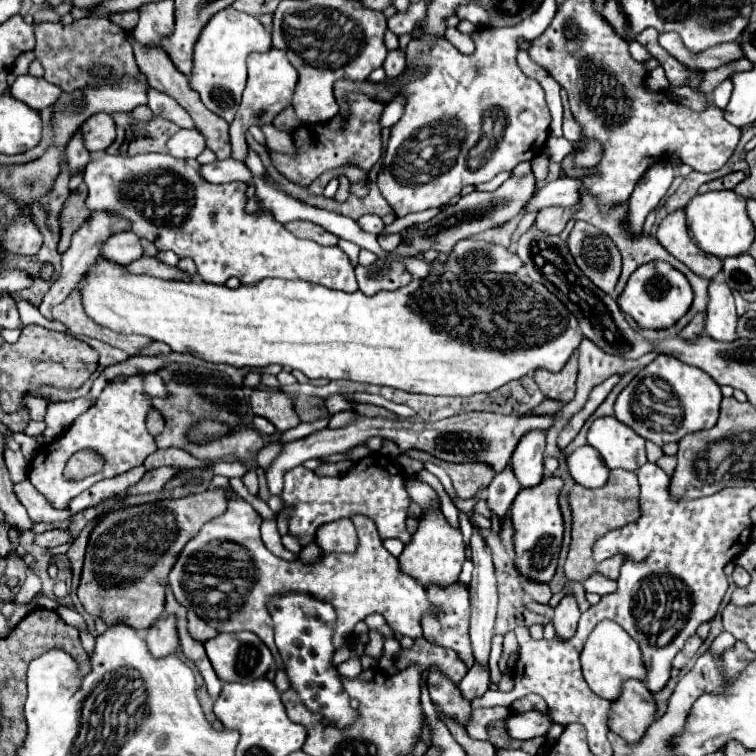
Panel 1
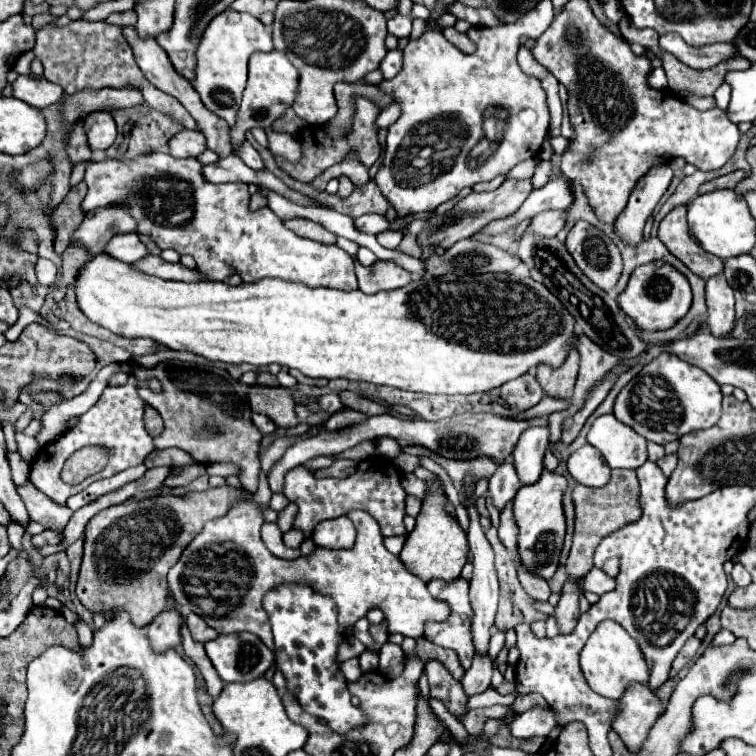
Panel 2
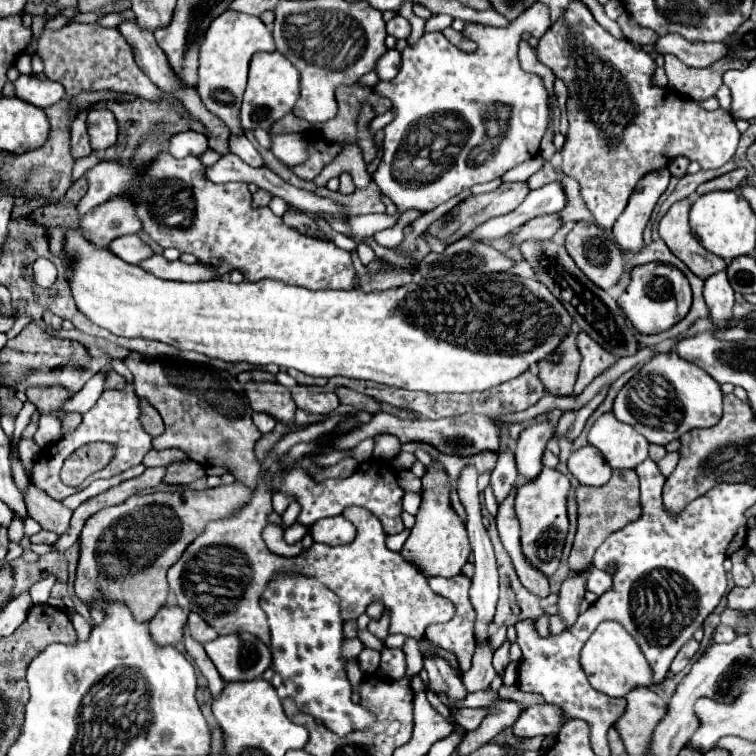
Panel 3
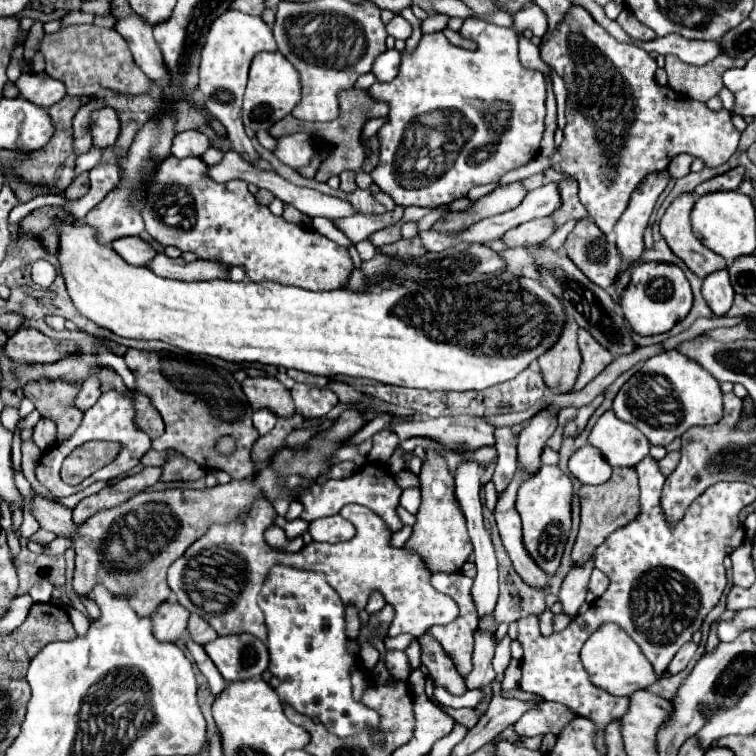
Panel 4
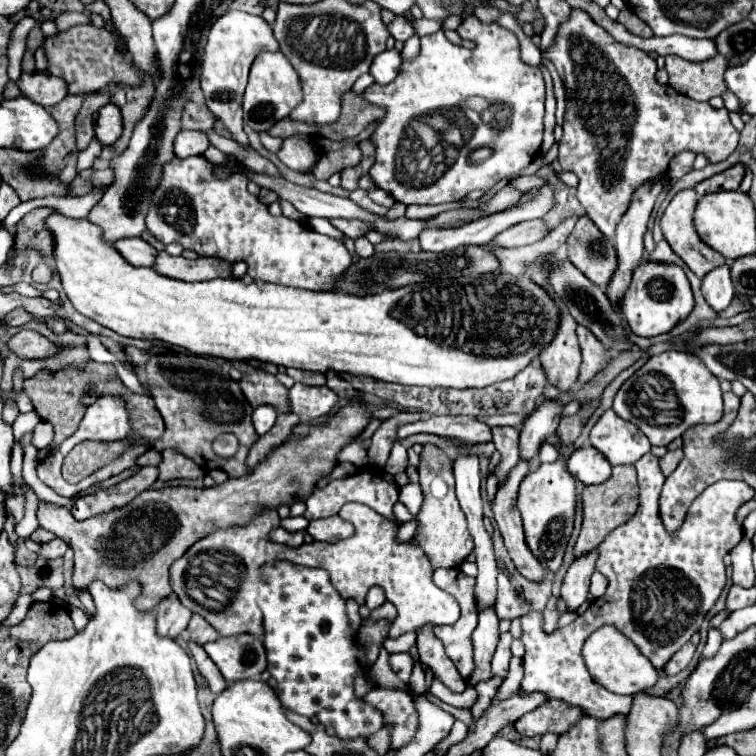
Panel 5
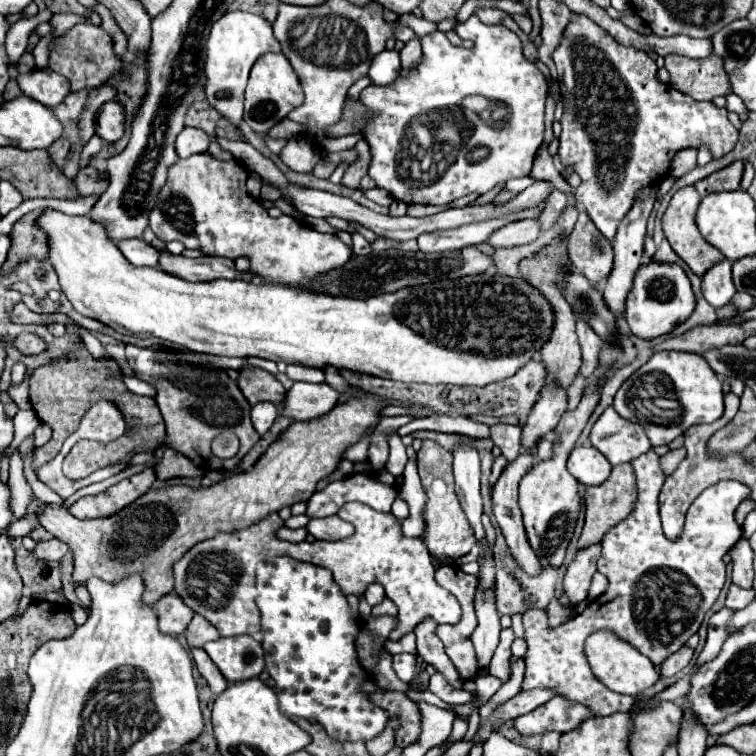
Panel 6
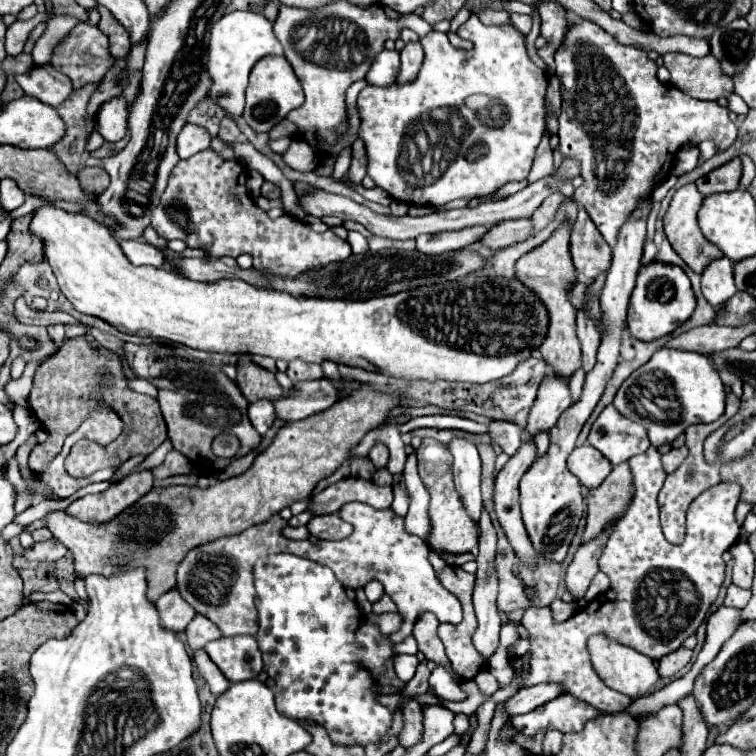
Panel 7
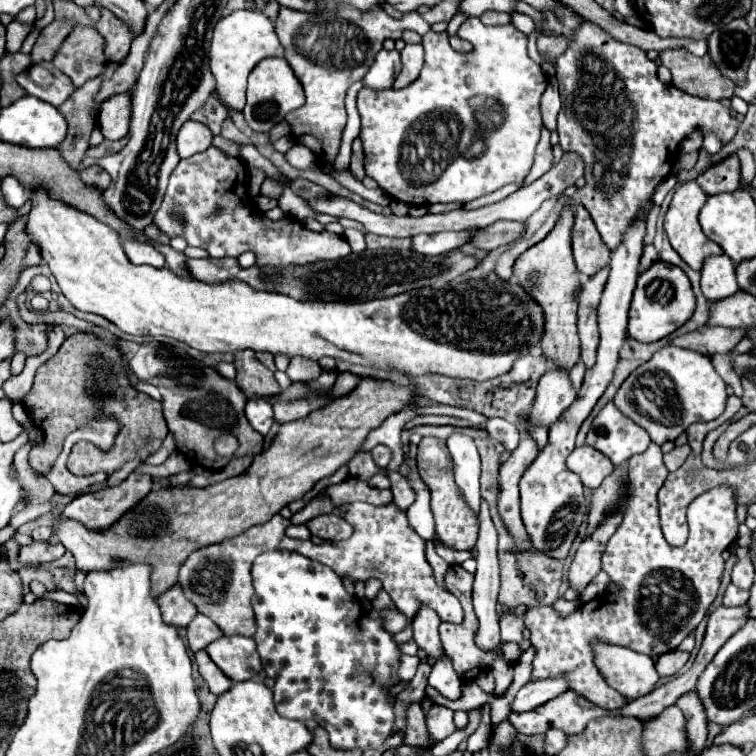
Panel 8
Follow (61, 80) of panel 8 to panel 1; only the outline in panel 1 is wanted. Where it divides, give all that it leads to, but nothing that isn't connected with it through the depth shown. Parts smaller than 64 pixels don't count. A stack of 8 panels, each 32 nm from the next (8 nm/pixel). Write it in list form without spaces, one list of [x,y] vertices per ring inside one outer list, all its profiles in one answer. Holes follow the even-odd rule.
[[[18,76],[18,78],[14,80],[14,84],[10,86],[10,94],[12,94],[16,100],[28,104],[30,108],[42,110],[42,108],[52,106],[52,104],[60,98],[62,90],[56,88],[54,84],[48,84],[44,78]]]

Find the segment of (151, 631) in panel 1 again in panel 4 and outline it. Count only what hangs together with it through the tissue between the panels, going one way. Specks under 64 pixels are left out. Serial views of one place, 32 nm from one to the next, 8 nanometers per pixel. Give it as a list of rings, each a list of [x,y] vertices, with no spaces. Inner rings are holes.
[[[166,600],[164,604],[160,604],[160,608],[156,608],[156,614],[152,616],[154,636],[158,640],[176,642],[186,632],[188,616],[190,616],[190,612],[184,606],[180,606],[178,602]]]

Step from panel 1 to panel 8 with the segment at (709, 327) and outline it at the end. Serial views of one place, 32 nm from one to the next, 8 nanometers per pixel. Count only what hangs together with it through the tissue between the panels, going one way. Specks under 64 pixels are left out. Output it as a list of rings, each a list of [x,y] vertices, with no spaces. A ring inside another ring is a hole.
[[[720,254],[708,256],[702,266],[702,292],[708,300],[720,300],[738,292],[736,266],[734,262]]]

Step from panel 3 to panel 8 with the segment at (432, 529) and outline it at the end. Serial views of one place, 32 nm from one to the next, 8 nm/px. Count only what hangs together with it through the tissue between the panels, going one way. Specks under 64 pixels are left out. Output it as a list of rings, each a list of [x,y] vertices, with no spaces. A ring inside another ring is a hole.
[[[434,436],[422,438],[418,444],[418,474],[424,478],[430,494],[432,494],[432,514],[436,522],[436,538],[456,550],[470,550],[476,544],[478,538],[478,514],[472,516],[468,512],[468,506],[464,504],[464,496],[460,496],[460,490],[456,488],[456,480],[452,480],[452,458],[446,448],[446,444]]]

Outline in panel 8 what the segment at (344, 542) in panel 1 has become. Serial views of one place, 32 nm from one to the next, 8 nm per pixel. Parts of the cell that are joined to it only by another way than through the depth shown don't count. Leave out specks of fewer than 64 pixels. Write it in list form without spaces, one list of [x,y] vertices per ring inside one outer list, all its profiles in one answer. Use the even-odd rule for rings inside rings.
[[[326,514],[326,516],[318,516],[318,518],[312,518],[306,522],[308,530],[322,538],[322,540],[344,540],[352,534],[352,526],[338,514]]]

